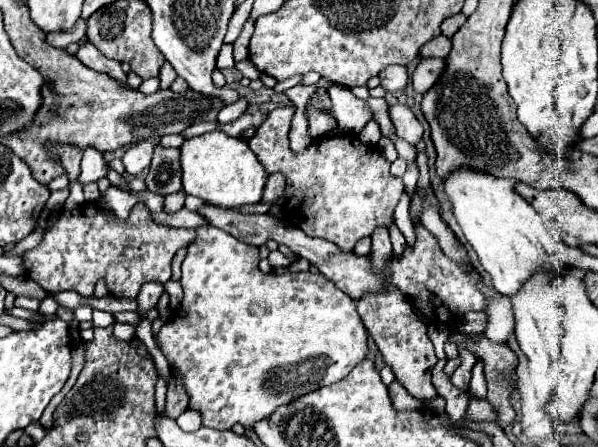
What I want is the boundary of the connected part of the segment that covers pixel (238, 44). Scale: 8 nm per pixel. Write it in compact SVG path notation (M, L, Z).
M247 19L245 25L243 25L243 31L239 33L239 37L233 43L233 57L235 57L235 61L247 59L247 47L249 47L251 35L253 35L253 21Z

